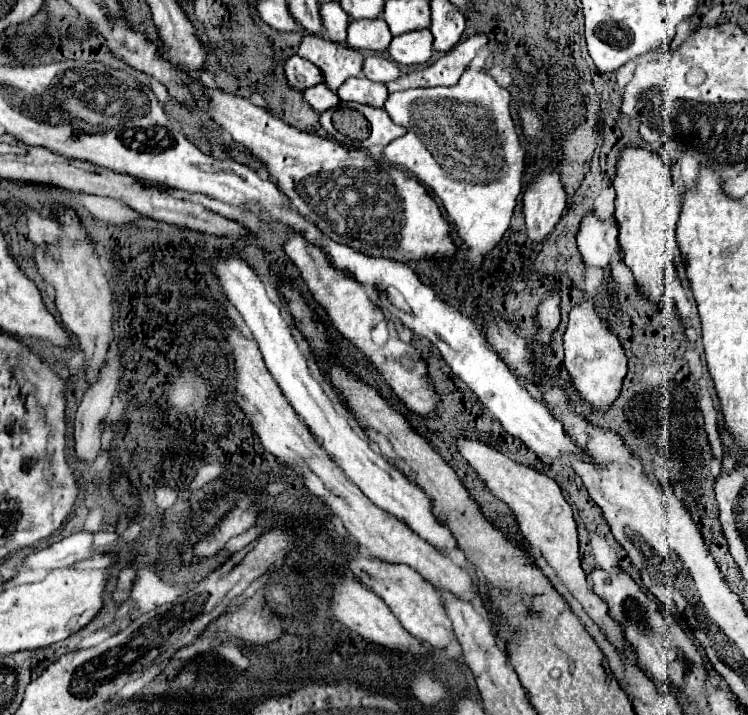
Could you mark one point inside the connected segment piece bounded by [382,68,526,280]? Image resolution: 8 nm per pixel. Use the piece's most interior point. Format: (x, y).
(466, 132)

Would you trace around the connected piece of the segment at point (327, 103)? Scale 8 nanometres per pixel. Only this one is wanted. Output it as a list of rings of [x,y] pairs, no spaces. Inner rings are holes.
[[[318,84],[318,86],[312,86],[308,90],[304,90],[304,100],[316,110],[316,112],[324,112],[328,108],[334,108],[338,106],[338,96],[336,92],[328,90],[324,84]]]

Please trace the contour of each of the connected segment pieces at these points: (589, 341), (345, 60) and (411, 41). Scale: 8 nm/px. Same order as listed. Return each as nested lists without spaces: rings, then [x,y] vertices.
[[[584,298],[570,310],[564,338],[564,368],[568,370],[572,388],[592,412],[606,412],[620,394],[626,376],[626,354],[618,336],[610,330],[610,324],[598,314],[592,298]]]
[[[304,36],[298,54],[320,68],[324,74],[324,84],[332,90],[338,90],[340,84],[362,72],[364,58],[358,50],[324,40],[322,36]]]
[[[428,30],[400,34],[392,38],[388,54],[398,64],[424,64],[432,56],[432,34]]]

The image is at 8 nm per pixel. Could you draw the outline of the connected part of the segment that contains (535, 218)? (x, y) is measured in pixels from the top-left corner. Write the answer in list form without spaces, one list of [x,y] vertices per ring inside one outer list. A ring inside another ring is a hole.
[[[544,170],[524,192],[524,222],[532,242],[546,242],[566,208],[566,192],[556,170]]]

